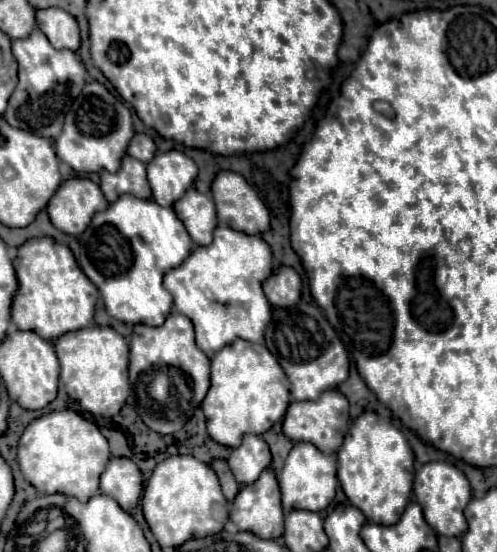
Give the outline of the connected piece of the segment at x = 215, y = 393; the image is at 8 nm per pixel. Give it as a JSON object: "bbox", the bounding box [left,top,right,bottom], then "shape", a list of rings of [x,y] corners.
{"bbox":[202,340,290,448],"shape":[[[234,340],[216,352],[210,370],[210,388],[202,400],[206,428],[214,442],[234,448],[244,434],[264,434],[284,418],[290,404],[288,378],[264,344]]]}

